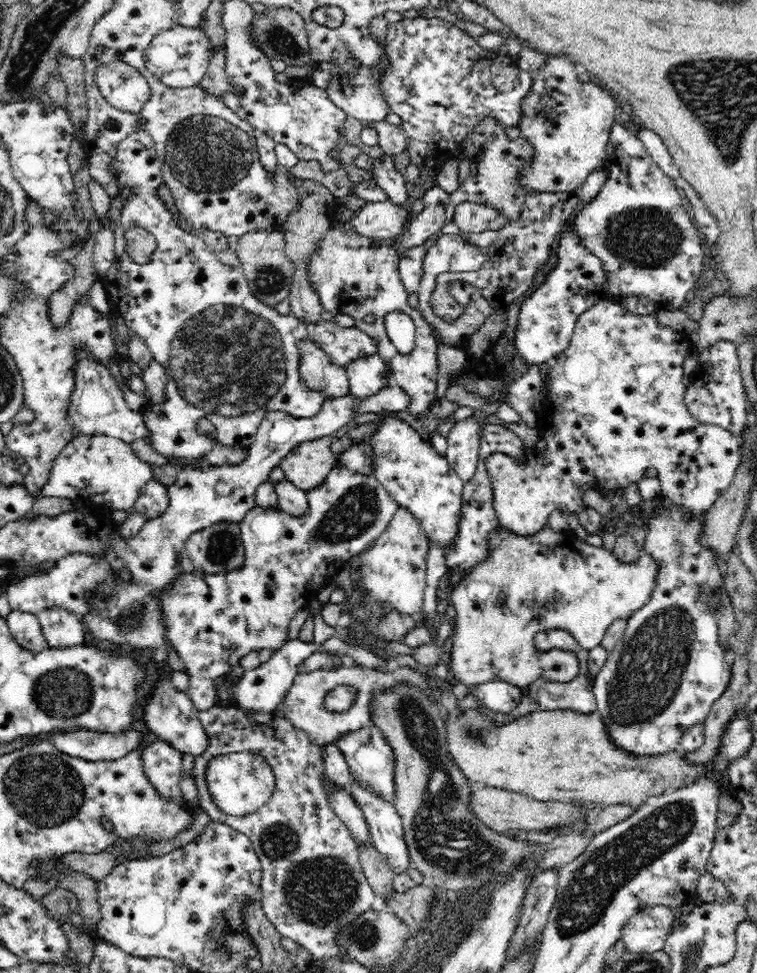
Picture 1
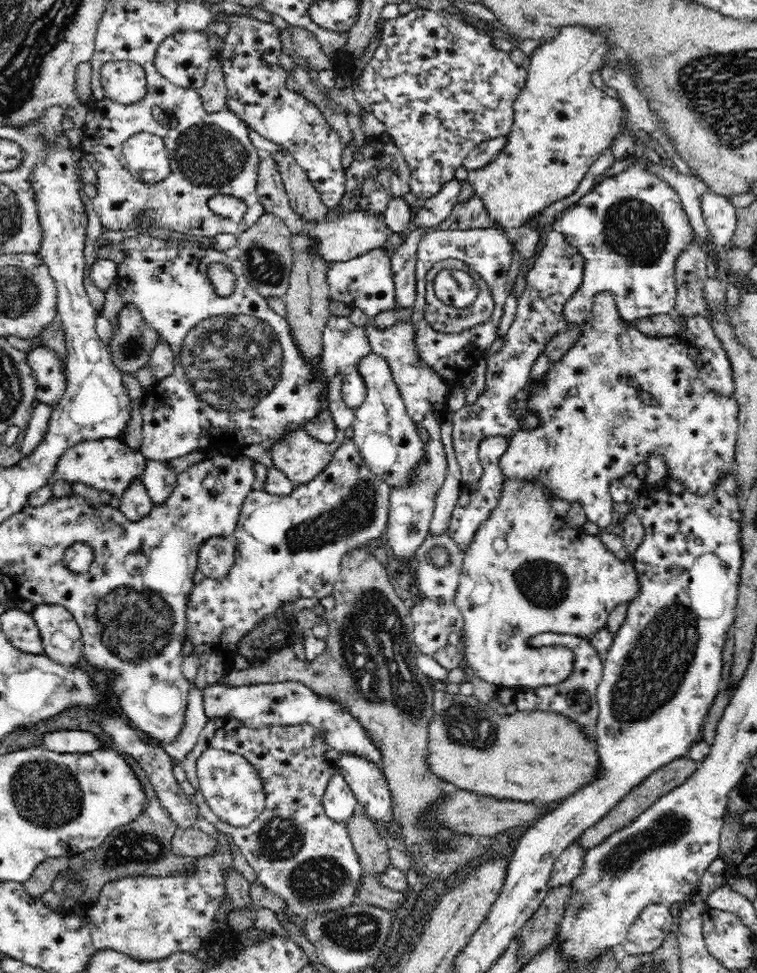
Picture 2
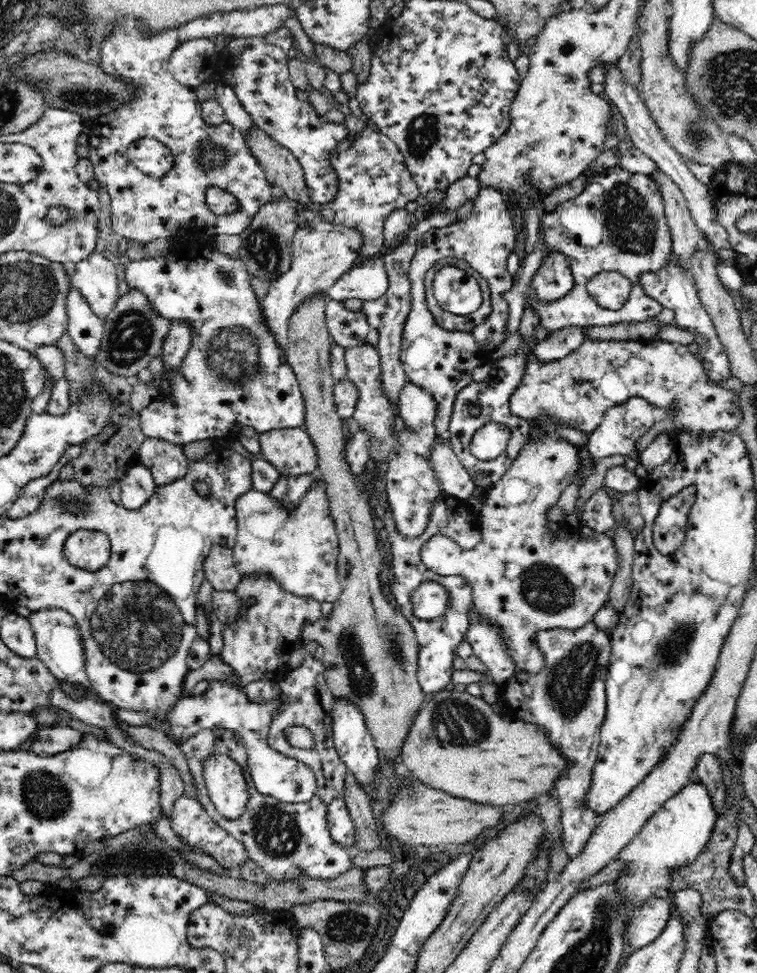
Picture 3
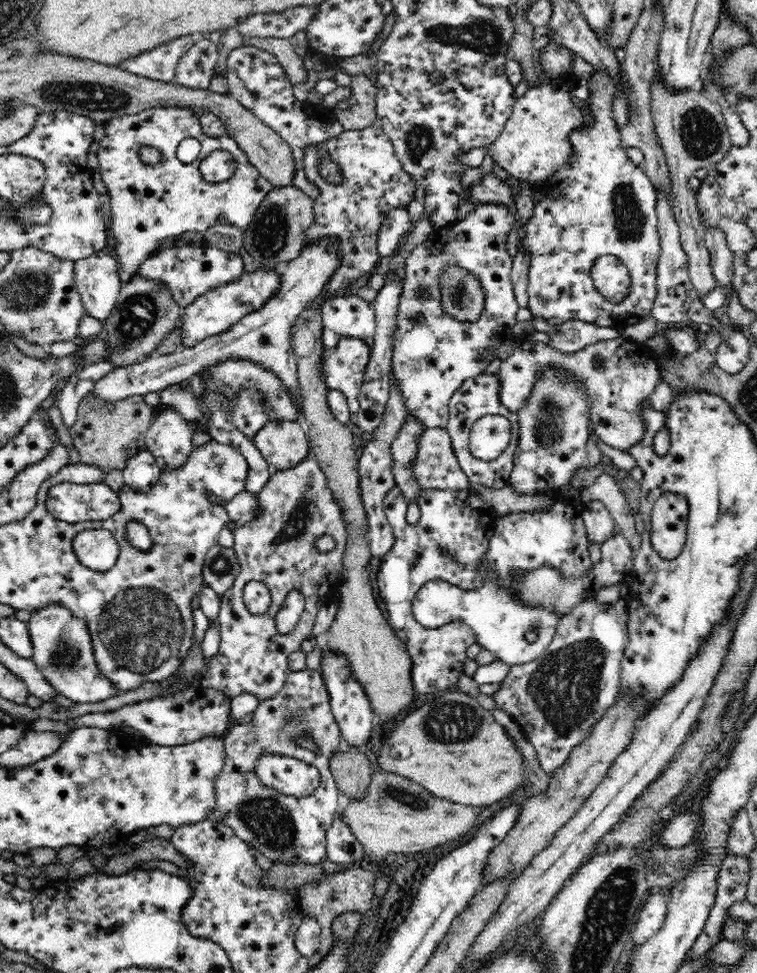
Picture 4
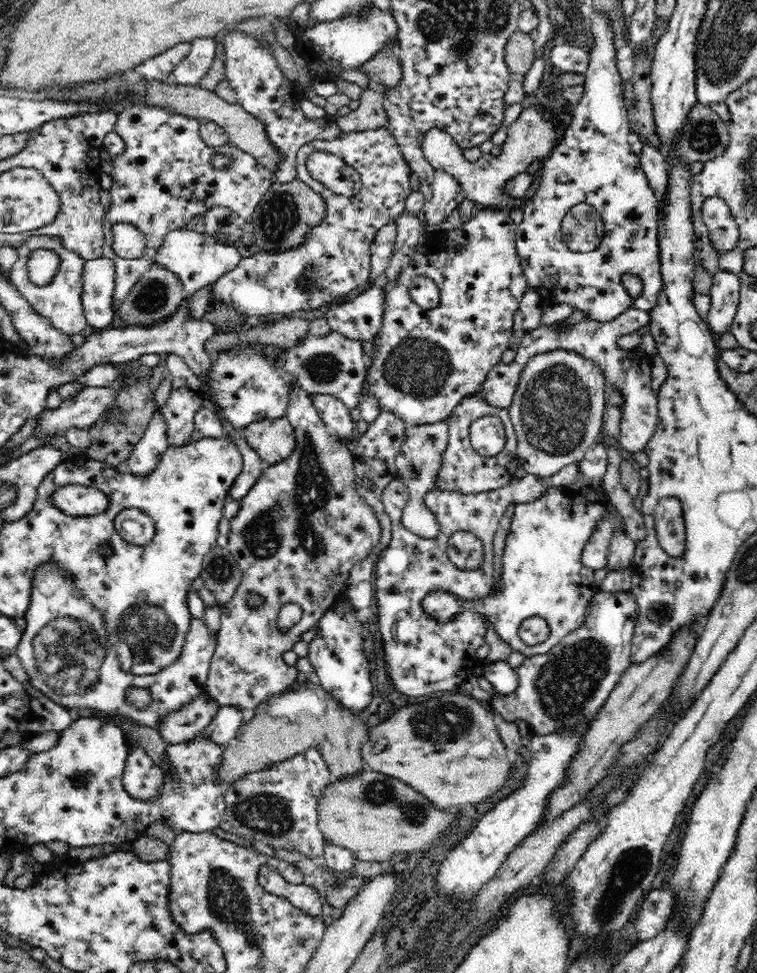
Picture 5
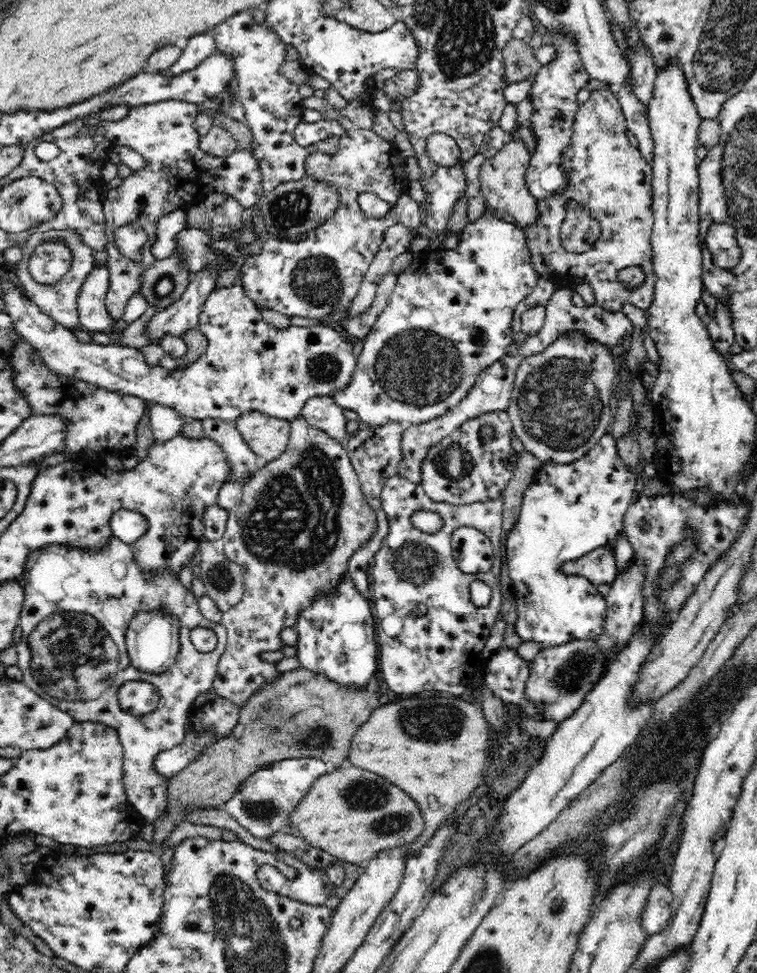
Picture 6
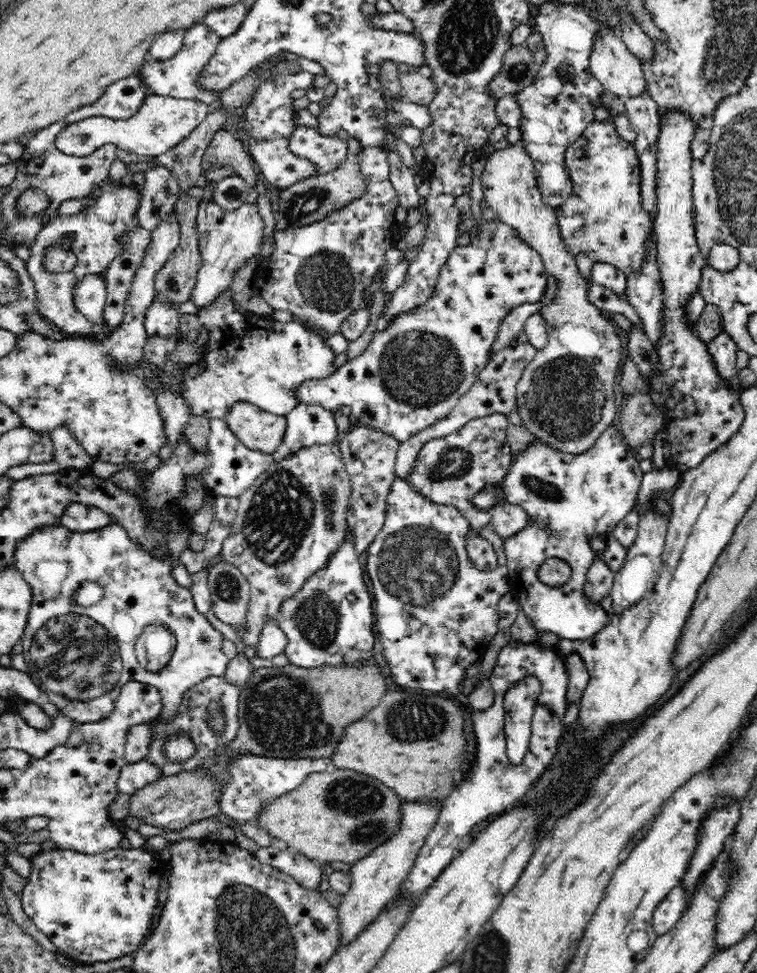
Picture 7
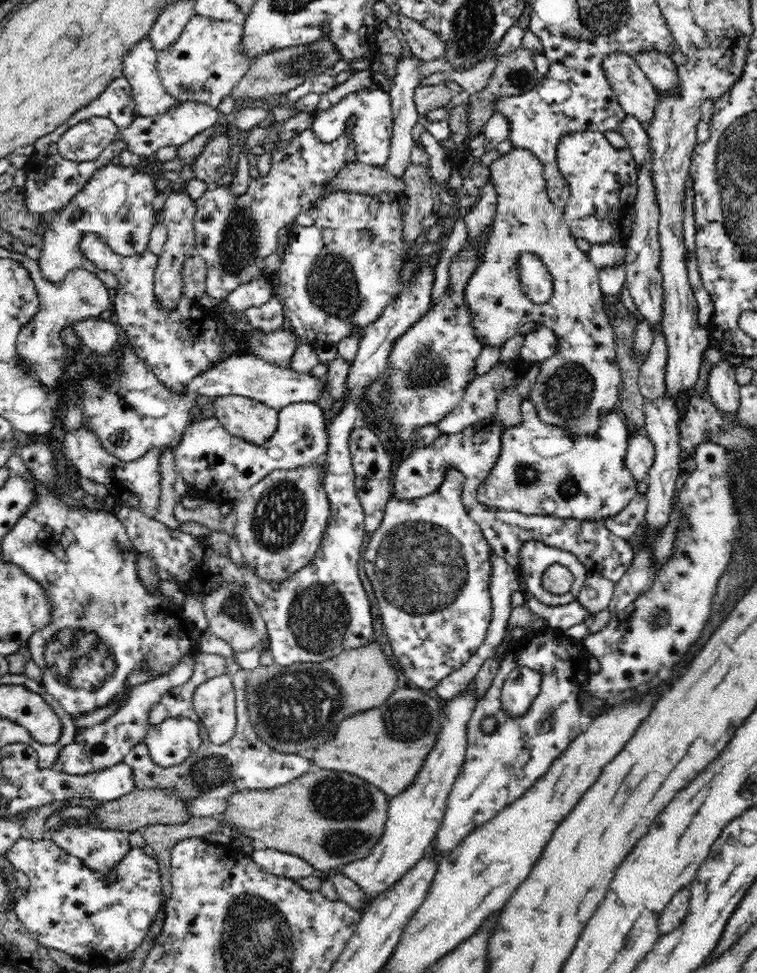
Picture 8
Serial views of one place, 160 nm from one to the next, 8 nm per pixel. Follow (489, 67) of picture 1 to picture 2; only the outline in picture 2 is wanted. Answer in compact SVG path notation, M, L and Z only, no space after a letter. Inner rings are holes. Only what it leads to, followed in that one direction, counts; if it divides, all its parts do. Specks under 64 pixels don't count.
M414 6L410 12L400 15L398 18L393 18L385 22L381 28L381 36L379 38L380 44L376 47L372 58L364 67L361 75L356 78L353 85L353 93L355 99L360 103L363 108L363 113L374 114L380 122L385 124L386 138L393 141L393 143L401 150L404 160L410 169L411 179L410 188L417 198L428 199L432 198L449 180L454 178L456 168L462 167L464 158L484 140L490 138L498 138L498 136L508 136L511 131L515 112L513 111L513 104L515 98L523 90L527 79L527 70L523 66L518 66L510 59L510 52L507 46L501 45L499 41L492 36L482 33L482 30L466 24L462 16L444 11L440 9L432 11L430 9Z

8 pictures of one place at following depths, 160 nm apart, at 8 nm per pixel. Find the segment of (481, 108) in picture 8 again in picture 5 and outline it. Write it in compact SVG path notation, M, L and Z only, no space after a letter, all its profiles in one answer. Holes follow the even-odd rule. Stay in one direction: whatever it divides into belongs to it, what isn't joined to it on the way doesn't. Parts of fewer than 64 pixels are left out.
M512 33L505 44L505 63L512 76L523 76L530 70L535 58L535 43L528 33Z

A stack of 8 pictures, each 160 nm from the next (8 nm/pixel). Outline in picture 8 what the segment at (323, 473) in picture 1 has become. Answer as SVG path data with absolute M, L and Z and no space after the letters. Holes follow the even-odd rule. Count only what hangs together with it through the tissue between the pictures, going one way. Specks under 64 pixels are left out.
M228 395L217 398L214 416L232 436L238 436L253 446L266 443L277 429L278 411L246 396Z

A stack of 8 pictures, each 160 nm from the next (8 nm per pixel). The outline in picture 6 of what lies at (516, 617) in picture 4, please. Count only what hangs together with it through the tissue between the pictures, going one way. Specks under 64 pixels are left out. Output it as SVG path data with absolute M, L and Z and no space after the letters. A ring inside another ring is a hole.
M606 433L602 438L595 444L594 448L591 448L581 459L575 460L568 464L558 463L541 463L540 468L537 470L536 476L533 477L529 487L524 491L523 504L518 520L515 522L514 528L508 532L505 540L505 561L507 562L509 577L513 580L513 592L516 599L516 633L522 638L522 642L534 642L540 647L540 650L547 649L553 646L560 646L566 644L572 640L584 640L585 637L596 637L601 633L601 624L603 623L605 600L601 594L598 593L596 586L587 580L587 577L575 576L572 573L562 571L562 566L568 561L582 558L584 554L598 548L598 546L611 545L616 538L616 535L620 534L623 530L624 516L628 508L636 500L639 495L641 473L634 473L630 471L617 451L617 440L614 439L611 433Z

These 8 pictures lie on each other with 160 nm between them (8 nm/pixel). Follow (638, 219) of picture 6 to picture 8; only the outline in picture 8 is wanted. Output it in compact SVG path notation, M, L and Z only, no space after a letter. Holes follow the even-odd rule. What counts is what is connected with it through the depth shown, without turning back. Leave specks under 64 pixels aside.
M576 131L560 140L556 154L560 172L569 184L570 198L562 211L572 237L584 239L590 245L616 244L627 249L631 232L635 230L635 202L638 190L638 171L631 150L628 147L616 150L605 137L605 133Z

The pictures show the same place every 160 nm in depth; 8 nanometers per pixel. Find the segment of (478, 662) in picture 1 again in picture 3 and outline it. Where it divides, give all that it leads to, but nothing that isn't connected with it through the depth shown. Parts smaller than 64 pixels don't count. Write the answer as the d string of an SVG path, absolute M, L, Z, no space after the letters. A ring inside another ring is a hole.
M542 415L537 419L531 420L532 428L541 430L541 435L537 439L532 439L525 443L518 453L518 456L514 459L514 462L510 465L510 468L501 476L499 481L496 481L491 488L489 488L487 503L484 504L477 514L478 526L480 531L480 541L477 542L474 548L468 551L459 550L454 544L451 538L444 535L434 535L420 550L422 562L436 574L442 576L461 576L465 582L468 582L468 586L472 587L472 610L473 614L485 623L485 626L489 628L495 628L497 630L497 636L501 638L503 646L505 646L505 652L509 656L509 660L513 662L513 666L516 667L517 672L523 672L528 676L539 674L540 671L546 667L546 656L543 655L542 650L536 645L534 636L538 631L547 631L548 629L565 628L568 630L576 630L586 626L588 623L592 623L594 616L602 610L604 603L608 602L611 592L611 586L616 576L616 570L618 568L618 555L616 555L616 547L614 547L614 539L612 539L611 533L598 533L596 532L592 539L584 539L583 537L575 538L571 540L570 534L555 534L558 529L556 526L560 524L553 524L547 519L547 512L558 503L562 491L575 479L576 468L578 468L578 446L572 444L558 435L556 431L557 420L550 418L550 415Z

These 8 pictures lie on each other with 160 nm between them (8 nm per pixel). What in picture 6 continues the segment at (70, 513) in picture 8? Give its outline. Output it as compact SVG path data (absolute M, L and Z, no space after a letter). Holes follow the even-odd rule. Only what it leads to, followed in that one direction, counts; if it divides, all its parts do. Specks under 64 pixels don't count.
M112 534L112 548L108 548L108 552L104 552L104 556L80 556L80 552L64 552L64 548L44 548L44 552L36 552L36 556L32 556L32 560L27 560L26 567L24 567L22 585L24 587L24 602L22 604L20 612L20 628L22 628L21 640L19 643L14 644L17 652L18 660L17 666L23 672L23 681L36 693L48 700L50 704L58 707L62 700L66 701L89 701L89 702L74 702L74 711L70 709L70 716L75 722L81 721L95 721L96 723L104 724L106 727L111 727L117 731L120 736L121 744L124 748L124 765L123 765L123 786L127 794L127 799L133 804L135 810L151 825L159 816L166 815L167 812L167 789L168 779L160 774L159 770L156 770L155 756L161 751L166 751L182 744L185 740L185 734L187 731L187 722L189 712L191 710L192 703L198 699L198 696L206 694L207 690L212 689L213 680L216 678L217 662L220 660L221 653L227 646L227 630L222 623L213 622L204 618L201 610L198 606L197 596L193 594L191 589L186 589L180 582L179 577L169 574L169 572L158 572L156 576L145 576L141 574L139 568L137 568L136 562L133 562L132 545L126 544L120 541L118 537ZM158 607L166 607L170 613L174 613L178 617L179 621L179 639L180 648L177 654L177 662L169 669L165 669L163 673L144 673L134 668L130 664L130 659L127 653L126 643L124 642L125 628L128 625L130 618L138 609L157 609ZM193 628L210 628L217 635L217 645L214 650L208 653L199 652L192 641L190 641L190 630ZM130 681L142 681L153 684L159 692L160 700L156 705L156 711L148 712L148 715L133 716L131 713L123 712L118 692L119 686Z

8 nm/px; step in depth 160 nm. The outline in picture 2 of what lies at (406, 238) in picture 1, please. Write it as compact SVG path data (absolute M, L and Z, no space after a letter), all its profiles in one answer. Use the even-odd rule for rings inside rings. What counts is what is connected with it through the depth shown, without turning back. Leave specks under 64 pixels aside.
M454 177L432 198L425 199L424 205L414 214L412 228L432 228L448 219L454 204L459 201L462 181Z

